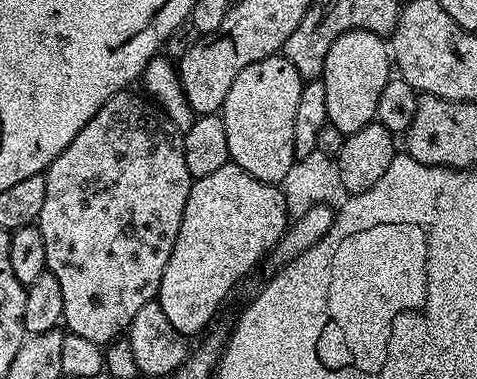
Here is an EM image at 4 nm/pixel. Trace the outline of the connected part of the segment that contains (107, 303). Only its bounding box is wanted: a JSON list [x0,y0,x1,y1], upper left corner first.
[36,91,192,346]

